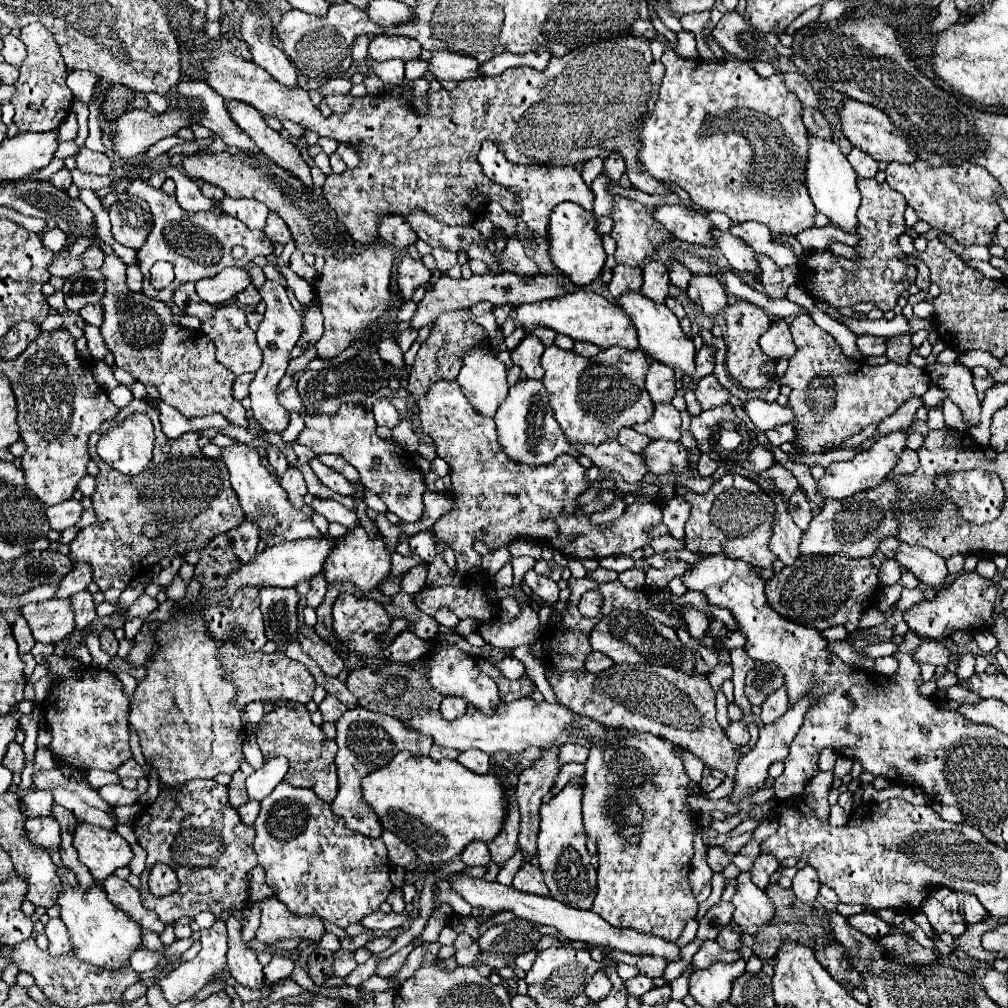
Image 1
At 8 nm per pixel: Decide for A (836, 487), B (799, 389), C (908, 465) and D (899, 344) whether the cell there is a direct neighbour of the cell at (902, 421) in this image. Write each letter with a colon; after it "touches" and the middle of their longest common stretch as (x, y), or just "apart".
A: touches (881, 437)
B: touches (899, 407)
C: apart
D: apart

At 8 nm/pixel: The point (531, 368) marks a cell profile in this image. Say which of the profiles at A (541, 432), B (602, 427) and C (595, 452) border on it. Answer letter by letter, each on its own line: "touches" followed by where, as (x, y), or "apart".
A: touches (532, 378)
B: touches (541, 364)
C: apart

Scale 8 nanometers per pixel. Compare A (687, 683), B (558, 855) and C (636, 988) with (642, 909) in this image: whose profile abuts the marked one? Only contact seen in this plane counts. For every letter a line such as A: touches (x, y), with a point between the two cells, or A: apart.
A: touches (645, 731)
B: touches (582, 807)
C: apart

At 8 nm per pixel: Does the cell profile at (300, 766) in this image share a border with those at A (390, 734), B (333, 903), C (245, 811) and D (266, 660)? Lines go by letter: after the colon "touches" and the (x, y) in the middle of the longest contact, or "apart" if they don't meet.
A: touches (336, 771)
B: touches (308, 788)
C: apart
D: touches (293, 701)

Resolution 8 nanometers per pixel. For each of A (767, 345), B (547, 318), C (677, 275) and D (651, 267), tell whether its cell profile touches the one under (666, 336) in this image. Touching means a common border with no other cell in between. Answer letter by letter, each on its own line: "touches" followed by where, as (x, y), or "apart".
A: apart
B: touches (631, 323)
C: apart
D: touches (649, 298)

